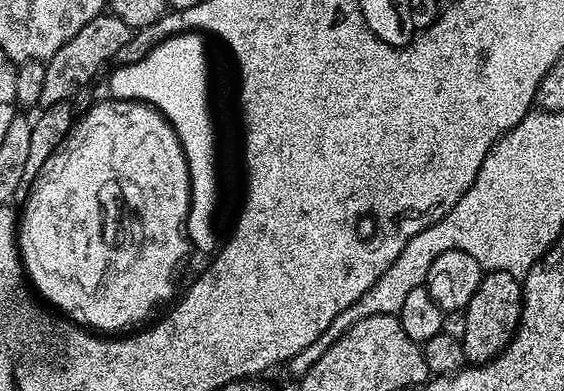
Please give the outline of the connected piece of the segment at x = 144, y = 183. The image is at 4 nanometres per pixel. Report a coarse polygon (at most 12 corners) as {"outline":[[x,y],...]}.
{"outline":[[105,97],[19,211],[32,290],[97,333],[174,298],[189,166]]}

